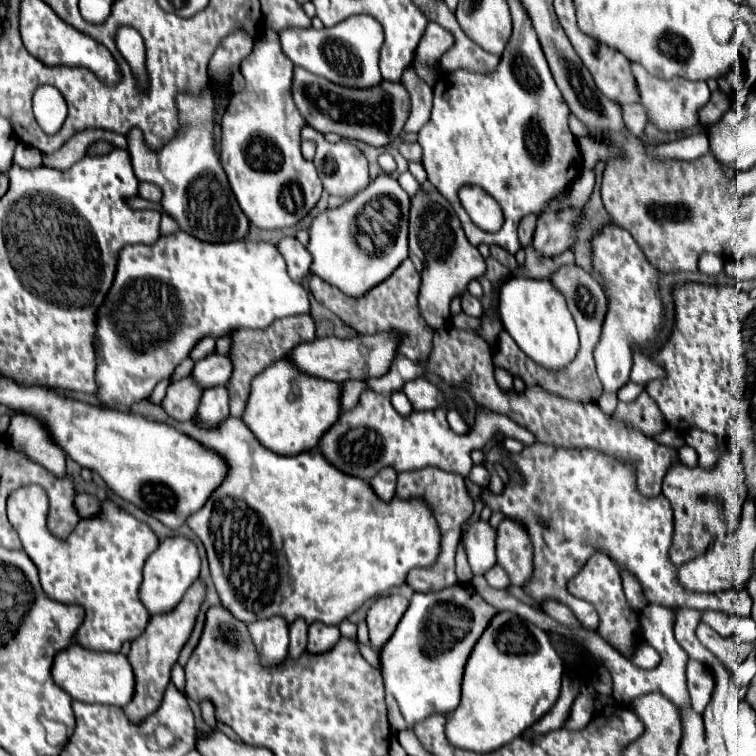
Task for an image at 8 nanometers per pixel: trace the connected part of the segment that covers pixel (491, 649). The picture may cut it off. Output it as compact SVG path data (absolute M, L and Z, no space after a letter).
M497 612L465 664L461 702L457 710L447 714L449 744L471 752L489 752L521 736L555 706L563 668L563 658L541 628L521 618L517 624L513 612Z

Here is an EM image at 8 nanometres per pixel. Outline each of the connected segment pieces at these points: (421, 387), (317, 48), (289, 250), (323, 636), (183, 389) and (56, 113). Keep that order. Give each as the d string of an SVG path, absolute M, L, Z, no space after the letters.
M423 376L407 382L403 386L403 392L407 394L409 402L413 404L413 410L435 410L435 408L447 404L441 390L435 384L427 382Z
M367 14L351 16L351 18L343 20L343 24L323 28L323 30L289 28L289 30L279 32L279 36L281 36L283 52L293 60L295 66L301 66L313 74L319 74L319 76L331 80L333 84L347 86L347 88L371 88L373 84L383 82L383 76L379 76L379 48L383 46L383 26L373 16L367 16Z
M283 238L277 244L277 248L287 262L287 272L291 280L301 282L309 274L309 268L311 268L311 254L307 252L307 248L297 238Z
M311 624L309 626L309 642L307 642L307 650L309 652L327 652L331 650L337 640L341 638L339 628L337 626L329 626L329 624Z
M187 376L179 382L169 384L161 406L169 418L177 422L187 422L195 414L199 398L201 398L201 388L191 380L191 376Z
M39 86L33 96L33 104L35 112L40 114L43 130L47 134L55 134L67 116L67 104L63 96L53 86Z

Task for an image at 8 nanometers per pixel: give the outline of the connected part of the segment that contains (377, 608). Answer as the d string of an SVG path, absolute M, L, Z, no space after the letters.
M381 596L371 604L367 612L367 626L369 626L371 646L375 650L381 650L385 640L391 638L407 606L409 600L403 596Z

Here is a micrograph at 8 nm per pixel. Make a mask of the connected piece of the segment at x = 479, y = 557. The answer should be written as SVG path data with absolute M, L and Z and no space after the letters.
M481 519L469 524L463 534L467 558L473 574L485 574L495 566L495 530Z

